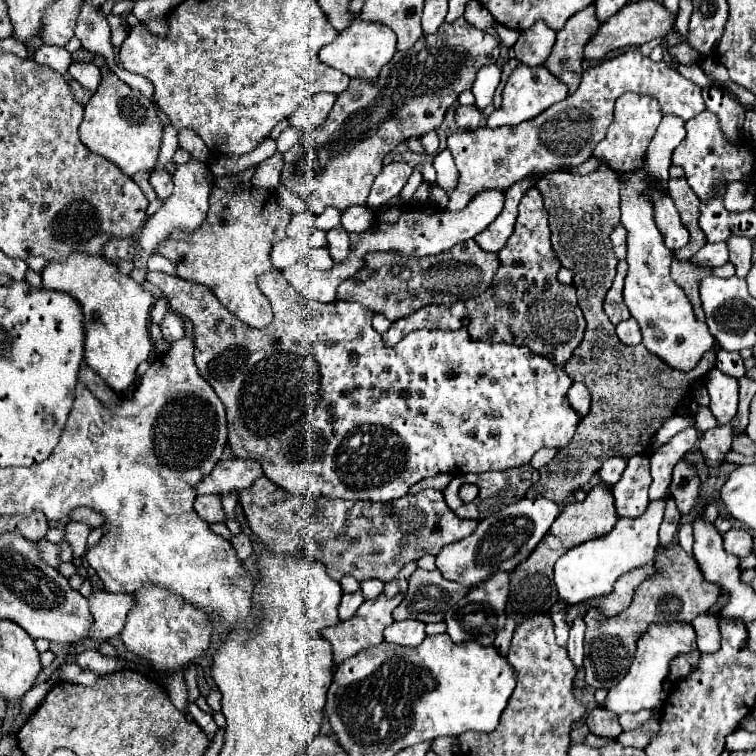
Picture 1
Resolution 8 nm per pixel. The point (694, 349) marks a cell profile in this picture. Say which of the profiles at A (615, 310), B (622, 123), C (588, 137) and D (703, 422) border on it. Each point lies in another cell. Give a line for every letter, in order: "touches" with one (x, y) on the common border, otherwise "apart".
A: touches (622, 289)
B: touches (645, 150)
C: touches (675, 116)
D: apart

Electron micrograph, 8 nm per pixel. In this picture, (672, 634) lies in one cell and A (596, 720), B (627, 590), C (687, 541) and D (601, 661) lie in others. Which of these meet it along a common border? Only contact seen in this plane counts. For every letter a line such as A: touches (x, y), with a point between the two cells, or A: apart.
A: touches (609, 710)
B: apart
C: apart
D: touches (639, 639)

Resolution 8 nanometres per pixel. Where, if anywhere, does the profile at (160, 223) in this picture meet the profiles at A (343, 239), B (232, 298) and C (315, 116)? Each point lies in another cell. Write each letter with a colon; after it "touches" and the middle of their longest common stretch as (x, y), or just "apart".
A: apart
B: touches (206, 214)
C: apart

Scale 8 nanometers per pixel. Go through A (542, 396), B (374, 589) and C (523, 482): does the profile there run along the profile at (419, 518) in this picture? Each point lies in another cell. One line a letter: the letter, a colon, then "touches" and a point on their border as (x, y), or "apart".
A: touches (329, 497)
B: touches (374, 578)
C: touches (454, 512)

